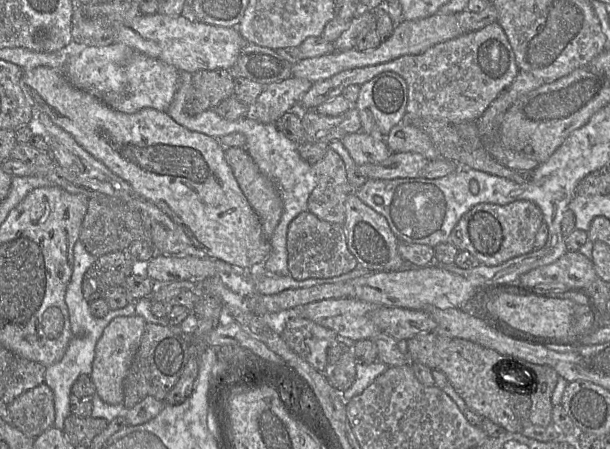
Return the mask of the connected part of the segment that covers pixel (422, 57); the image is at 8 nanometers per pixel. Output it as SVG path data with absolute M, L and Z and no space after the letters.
M494 22L482 29L466 32L457 38L438 43L427 49L424 53L404 55L386 63L345 70L328 79L315 82L301 97L298 104L300 109L298 111L301 114L303 110L316 108L320 104L336 96L340 96L347 86L361 86L384 72L395 72L407 83L408 102L406 106L406 116L460 124L475 121L479 118L503 90L511 85L519 72L519 68L504 30L497 22Z

